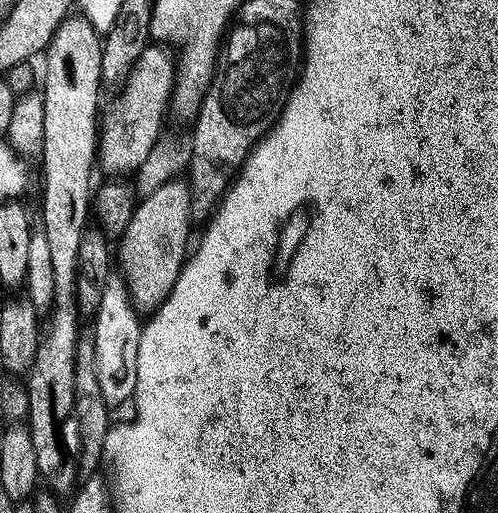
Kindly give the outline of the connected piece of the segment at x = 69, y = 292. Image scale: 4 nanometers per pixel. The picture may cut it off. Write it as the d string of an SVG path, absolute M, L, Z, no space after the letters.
M69 16L62 24L57 28L57 32L53 36L53 40L49 43L45 51L45 59L47 58L47 67L43 70L43 84L41 84L41 91L44 98L44 140L41 147L41 157L43 156L43 225L41 225L41 231L49 242L50 259L53 260L53 277L56 284L55 302L54 306L49 311L49 318L51 320L46 321L45 333L40 337L39 347L36 352L36 360L33 364L29 375L26 377L27 381L27 414L31 417L29 421L29 429L33 436L33 448L37 451L37 468L39 469L39 476L42 485L46 487L48 491L51 491L56 496L64 496L63 494L70 495L72 491L76 489L77 479L80 477L79 470L76 466L76 459L70 454L67 455L67 450L63 447L63 425L67 421L72 421L75 412L75 393L73 392L73 368L75 367L75 345L78 344L81 331L79 331L79 323L81 323L81 317L76 310L75 304L75 281L78 268L77 252L80 247L81 236L85 230L88 229L89 222L87 222L87 209L89 211L93 206L93 191L89 188L89 174L97 168L97 123L101 118L101 109L99 110L99 90L101 91L101 64L102 64L102 50L104 39L101 34L98 34L96 23L91 22L82 16Z

